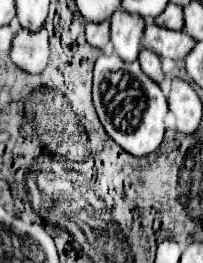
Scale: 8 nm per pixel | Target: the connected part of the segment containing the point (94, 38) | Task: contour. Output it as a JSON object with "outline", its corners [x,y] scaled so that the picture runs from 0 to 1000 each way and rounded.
{"outline":[[[493,80],[493,87],[424,87],[424,156],[453,179],[512,186],[542,156],[542,87]]]}

